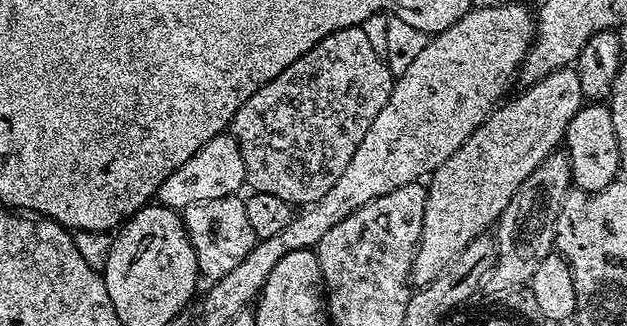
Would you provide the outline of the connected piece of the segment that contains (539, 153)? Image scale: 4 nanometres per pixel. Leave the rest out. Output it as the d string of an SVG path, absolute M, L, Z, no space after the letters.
M572 67L547 74L524 91L522 96L506 99L494 108L471 138L429 177L422 239L413 260L411 280L416 287L433 281L471 241L496 223L527 175L564 141L571 118L585 100L583 86Z

